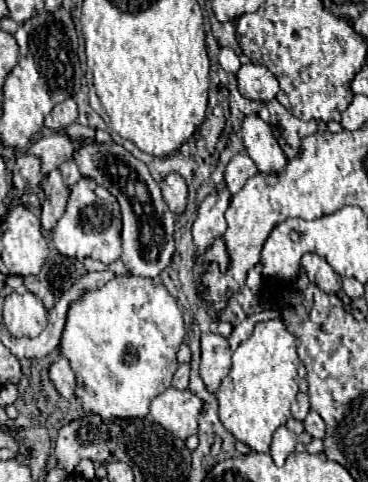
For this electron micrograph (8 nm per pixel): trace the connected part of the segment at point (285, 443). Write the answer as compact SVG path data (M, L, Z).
M279 426L273 434L273 442L271 442L271 456L273 456L273 462L277 466L283 466L285 464L285 458L295 450L295 444L297 444L297 436L287 430L287 426Z

